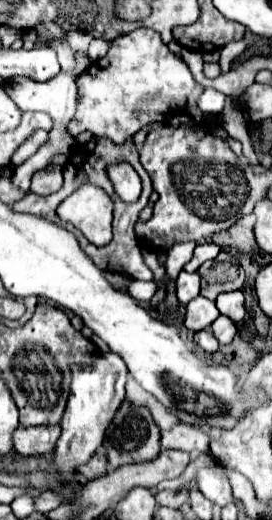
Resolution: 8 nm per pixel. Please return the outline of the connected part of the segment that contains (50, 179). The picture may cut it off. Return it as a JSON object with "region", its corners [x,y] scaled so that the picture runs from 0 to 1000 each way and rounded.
{"region":[[[165,321],[165,325],[136,329],[114,344],[114,367],[136,375],[158,375],[158,379],[217,367],[232,356],[224,329],[232,329],[224,321]]]}

